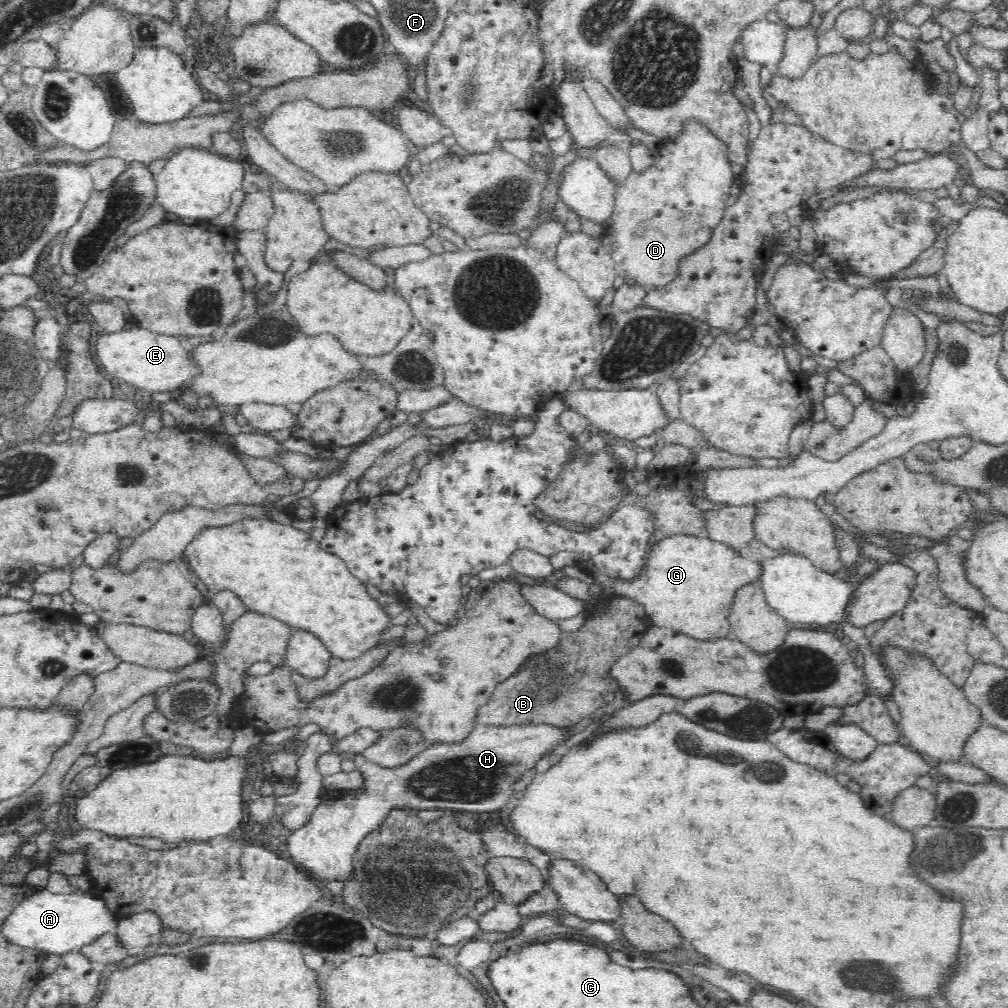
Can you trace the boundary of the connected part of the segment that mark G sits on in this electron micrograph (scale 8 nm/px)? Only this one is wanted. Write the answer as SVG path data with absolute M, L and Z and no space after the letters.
M668 535L654 543L646 557L646 568L632 579L616 579L611 592L638 603L650 618L652 626L672 629L702 641L730 637L728 616L735 592L744 584L758 583L762 572L759 560L746 558L706 537Z

